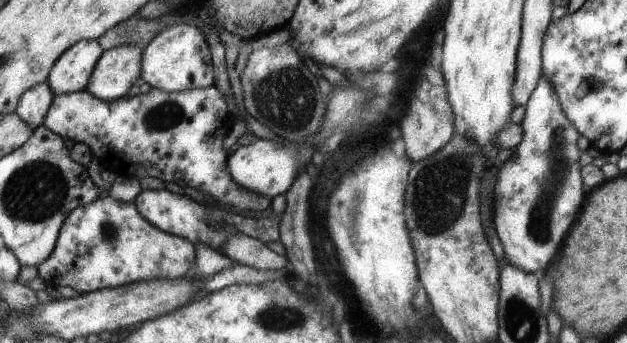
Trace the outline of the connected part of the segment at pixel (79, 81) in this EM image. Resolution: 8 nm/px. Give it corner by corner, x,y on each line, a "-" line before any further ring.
81,40
67,48
50,69
47,85
54,95
84,91
105,50
98,40

